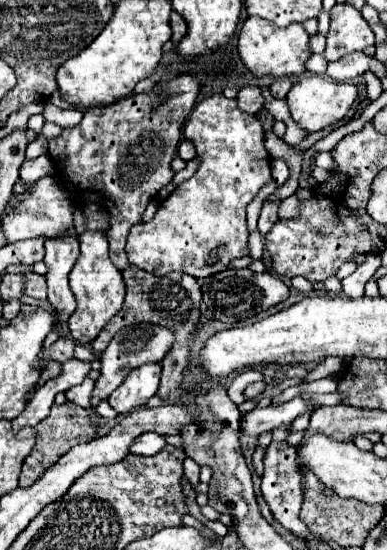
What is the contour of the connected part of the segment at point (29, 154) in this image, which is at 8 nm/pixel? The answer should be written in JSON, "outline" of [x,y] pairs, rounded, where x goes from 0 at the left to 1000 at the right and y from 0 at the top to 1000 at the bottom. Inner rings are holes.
{"outline":[[[93,249],[67,271],[67,289],[93,289],[93,285],[114,282],[119,275],[124,275],[124,260],[109,249]]]}

